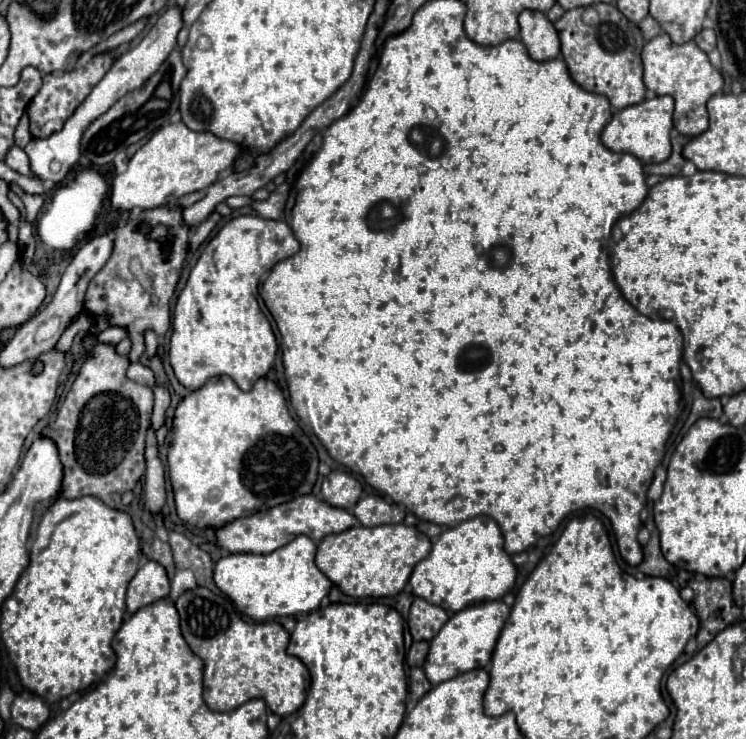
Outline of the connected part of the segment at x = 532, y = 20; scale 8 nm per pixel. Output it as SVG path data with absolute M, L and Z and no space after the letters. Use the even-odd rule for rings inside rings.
M522 11L518 17L520 39L534 61L548 61L560 55L560 39L554 25L540 11Z

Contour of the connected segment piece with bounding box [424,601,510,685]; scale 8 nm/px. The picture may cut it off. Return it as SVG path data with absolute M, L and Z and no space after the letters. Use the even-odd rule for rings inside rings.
M486 601L480 605L472 605L454 613L448 623L440 629L440 633L430 641L430 651L424 661L424 673L432 685L448 681L460 673L488 667L492 649L498 641L504 621L508 619L510 607L504 601Z

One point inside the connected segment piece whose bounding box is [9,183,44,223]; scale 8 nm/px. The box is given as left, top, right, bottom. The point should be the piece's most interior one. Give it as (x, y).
(33, 203)

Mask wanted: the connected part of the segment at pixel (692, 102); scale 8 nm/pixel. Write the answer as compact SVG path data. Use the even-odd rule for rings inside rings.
M660 33L652 41L648 41L642 49L642 65L644 65L644 85L656 95L670 95L676 101L674 109L674 127L688 137L700 135L708 129L708 113L706 101L722 91L724 79L716 67L708 61L708 55L688 41L684 45L676 45L670 41L666 33Z

